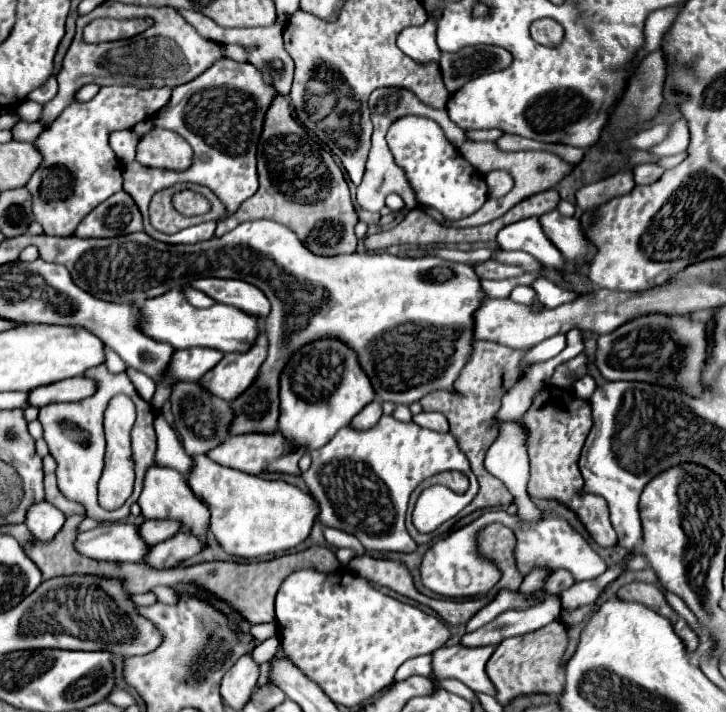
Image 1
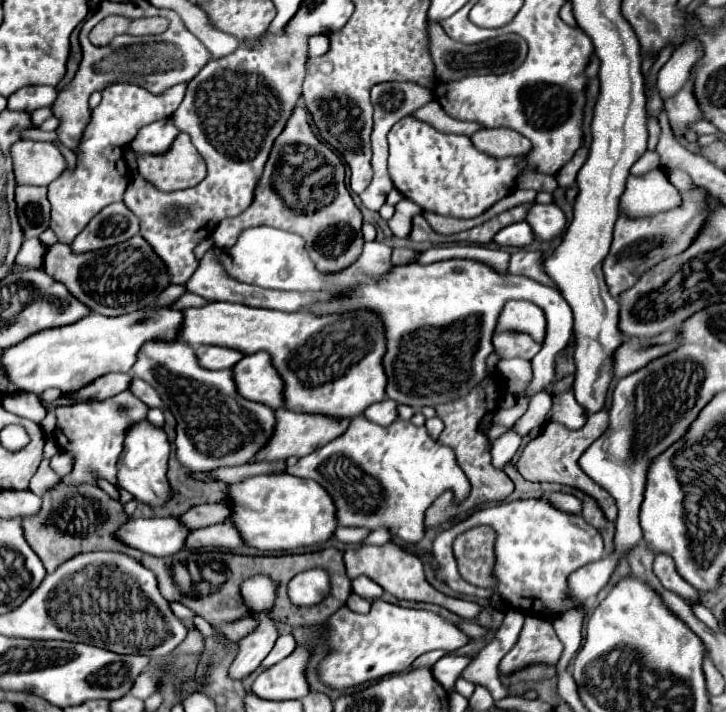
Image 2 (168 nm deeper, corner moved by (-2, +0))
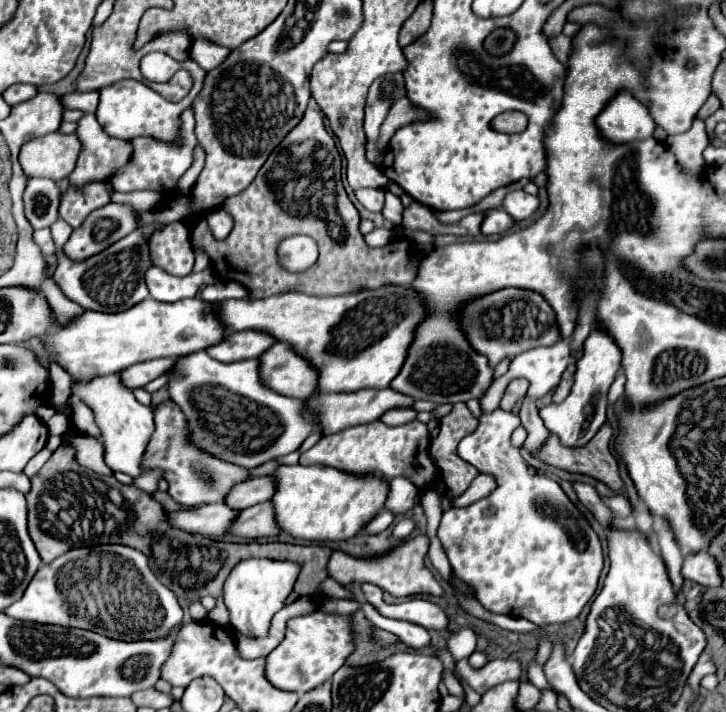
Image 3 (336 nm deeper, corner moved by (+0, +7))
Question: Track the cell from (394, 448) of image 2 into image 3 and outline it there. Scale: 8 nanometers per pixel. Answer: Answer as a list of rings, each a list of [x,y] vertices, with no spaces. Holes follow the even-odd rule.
[[[418,419],[400,427],[388,427],[382,421],[372,421],[366,425],[346,427],[340,433],[322,437],[312,449],[302,453],[300,463],[302,465],[318,463],[350,473],[380,473],[388,481],[392,481],[396,475],[404,475],[422,491],[426,487],[432,487],[438,477],[434,473],[436,465],[428,455],[428,443],[430,443],[428,429]]]

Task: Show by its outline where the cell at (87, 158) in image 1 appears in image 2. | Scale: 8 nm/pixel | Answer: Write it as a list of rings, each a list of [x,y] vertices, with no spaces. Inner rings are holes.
[[[110,84],[102,90],[102,102],[90,110],[88,126],[82,132],[76,152],[76,166],[66,168],[48,186],[48,200],[52,206],[50,228],[58,236],[58,242],[72,244],[82,228],[108,204],[120,202],[130,182],[124,148],[134,140],[138,130],[150,122],[170,118],[184,98],[186,84],[166,88],[162,94],[152,94],[136,84]]]

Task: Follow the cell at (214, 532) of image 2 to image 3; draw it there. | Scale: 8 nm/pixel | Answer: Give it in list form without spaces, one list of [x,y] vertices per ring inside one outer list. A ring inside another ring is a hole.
[[[270,501],[248,507],[240,513],[240,517],[236,519],[232,531],[232,535],[240,535],[240,537],[276,537],[280,535],[280,527],[276,523],[276,515],[274,515],[274,507]]]

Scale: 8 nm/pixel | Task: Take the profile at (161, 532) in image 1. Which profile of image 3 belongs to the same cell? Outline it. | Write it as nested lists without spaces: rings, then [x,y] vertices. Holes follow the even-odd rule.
[[[264,475],[264,477],[248,479],[248,481],[232,487],[232,495],[228,495],[228,499],[224,499],[224,503],[228,507],[246,509],[246,507],[252,507],[252,505],[272,499],[274,493],[276,493],[276,477]]]

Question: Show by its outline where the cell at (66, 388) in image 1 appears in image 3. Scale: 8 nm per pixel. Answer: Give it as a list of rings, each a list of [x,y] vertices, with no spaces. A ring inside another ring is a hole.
[[[154,359],[154,361],[136,363],[136,365],[128,367],[128,371],[122,371],[120,375],[128,389],[136,389],[136,387],[144,387],[150,381],[154,381],[156,377],[168,373],[174,365],[176,365],[174,359]]]

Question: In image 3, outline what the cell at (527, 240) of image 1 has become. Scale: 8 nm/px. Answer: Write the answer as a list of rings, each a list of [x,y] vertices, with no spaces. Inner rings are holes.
[[[488,209],[484,213],[484,221],[482,221],[480,229],[482,229],[484,235],[502,235],[512,225],[514,225],[514,221],[504,209]]]

